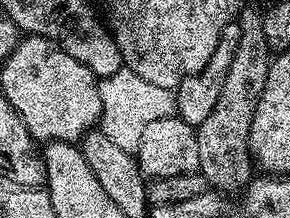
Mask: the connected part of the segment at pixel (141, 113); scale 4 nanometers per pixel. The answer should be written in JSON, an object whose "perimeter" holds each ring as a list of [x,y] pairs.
{"perimeter":[[[121,68],[114,76],[99,79],[102,96],[102,112],[98,129],[118,148],[135,155],[138,143],[142,141],[142,131],[154,120],[166,120],[176,114],[176,95],[166,88],[158,88],[158,84],[150,84],[150,80],[142,80],[138,72]]]}

